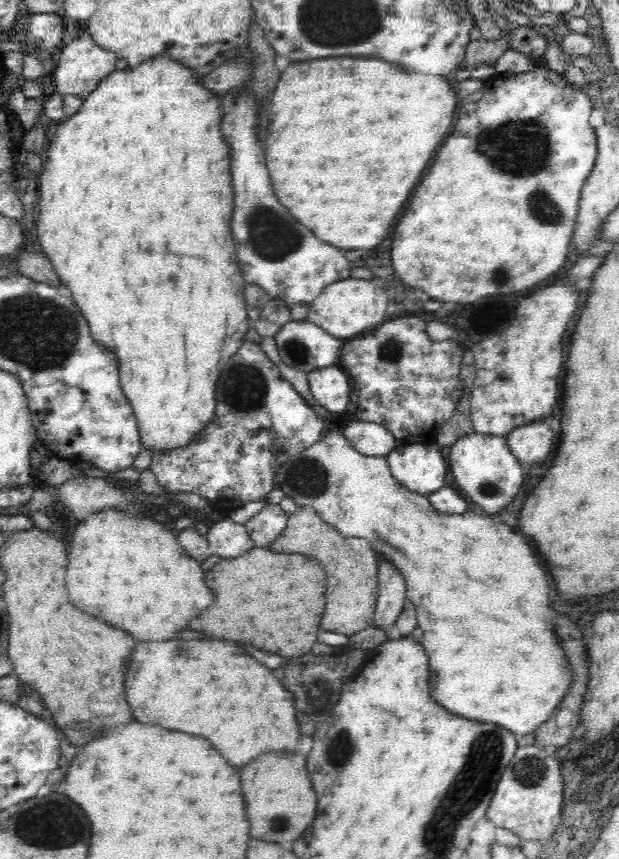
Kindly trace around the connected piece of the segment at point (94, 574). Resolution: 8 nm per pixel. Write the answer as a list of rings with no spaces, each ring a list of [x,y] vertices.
[[[103,508],[78,521],[73,533],[66,584],[72,602],[80,604],[86,612],[112,620],[112,624],[128,630],[140,640],[170,640],[176,628],[182,628],[198,612],[208,608],[212,594],[202,582],[200,566],[180,548],[177,533],[166,530],[151,513],[142,515],[136,511]]]

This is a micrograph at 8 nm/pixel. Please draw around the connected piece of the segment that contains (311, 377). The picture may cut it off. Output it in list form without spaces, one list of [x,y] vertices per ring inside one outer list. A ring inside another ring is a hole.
[[[330,366],[307,373],[307,378],[314,399],[326,412],[340,414],[346,410],[350,402],[351,386],[344,370]]]

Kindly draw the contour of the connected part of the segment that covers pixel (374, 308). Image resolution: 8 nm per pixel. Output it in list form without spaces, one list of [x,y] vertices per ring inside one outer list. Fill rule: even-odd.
[[[340,280],[330,284],[314,300],[309,302],[308,315],[305,321],[314,324],[324,332],[337,339],[346,340],[362,335],[362,332],[372,330],[372,326],[380,324],[386,314],[386,292],[370,280]]]

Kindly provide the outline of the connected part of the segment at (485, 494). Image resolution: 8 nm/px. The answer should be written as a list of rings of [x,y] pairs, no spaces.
[[[481,434],[460,438],[452,446],[449,459],[458,488],[486,512],[498,512],[506,508],[522,486],[524,468],[513,457],[504,438]]]

